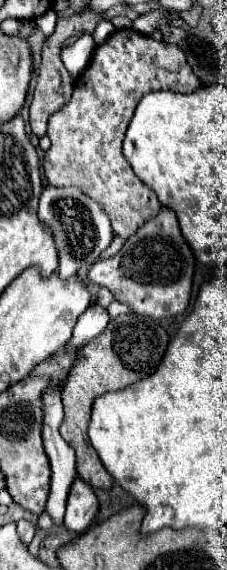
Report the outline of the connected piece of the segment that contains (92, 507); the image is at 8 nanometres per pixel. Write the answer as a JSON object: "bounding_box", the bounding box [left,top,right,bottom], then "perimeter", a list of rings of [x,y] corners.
{"bounding_box":[65,479,99,533],"perimeter":[[[75,479],[69,491],[67,499],[67,513],[65,513],[65,527],[75,533],[87,531],[87,527],[93,523],[93,519],[99,513],[99,501],[93,489],[83,481]]]}

